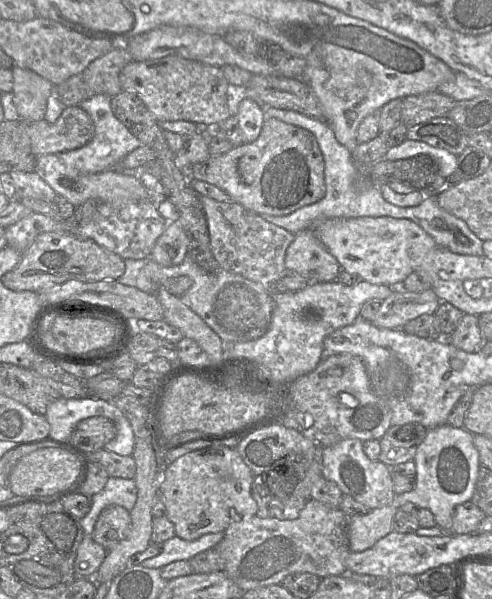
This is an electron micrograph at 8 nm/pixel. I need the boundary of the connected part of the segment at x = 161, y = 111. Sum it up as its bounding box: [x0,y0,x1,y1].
[119,56,230,129]

